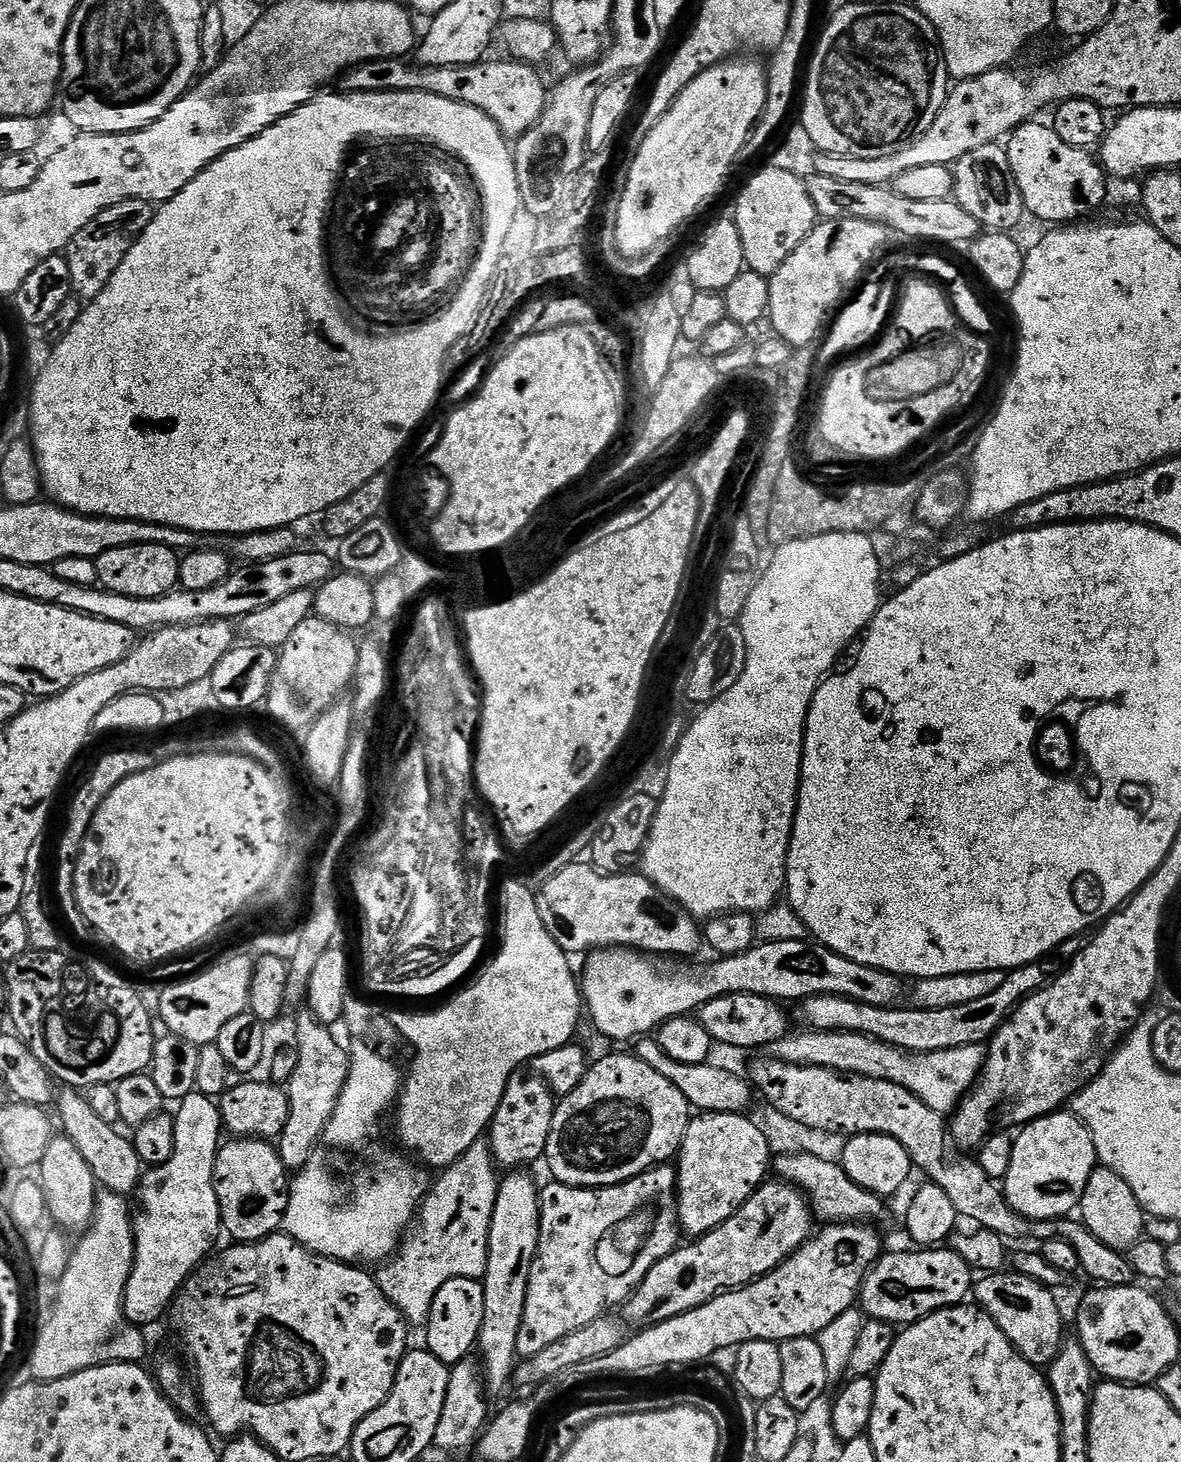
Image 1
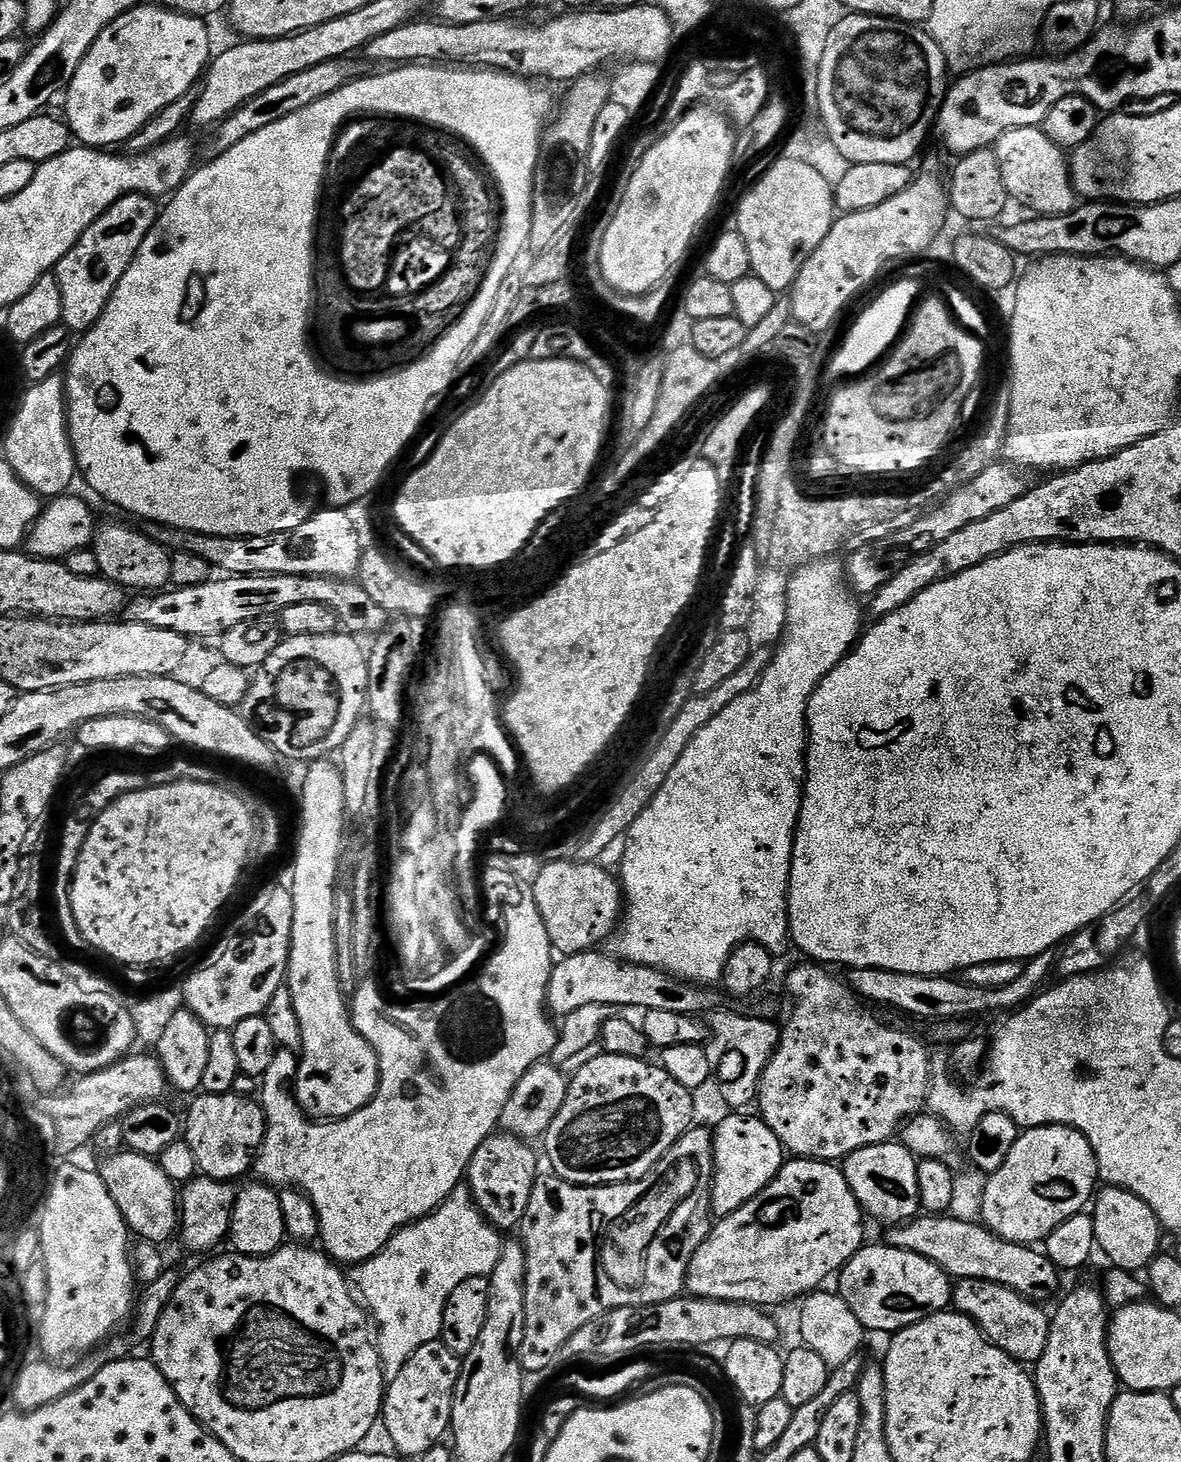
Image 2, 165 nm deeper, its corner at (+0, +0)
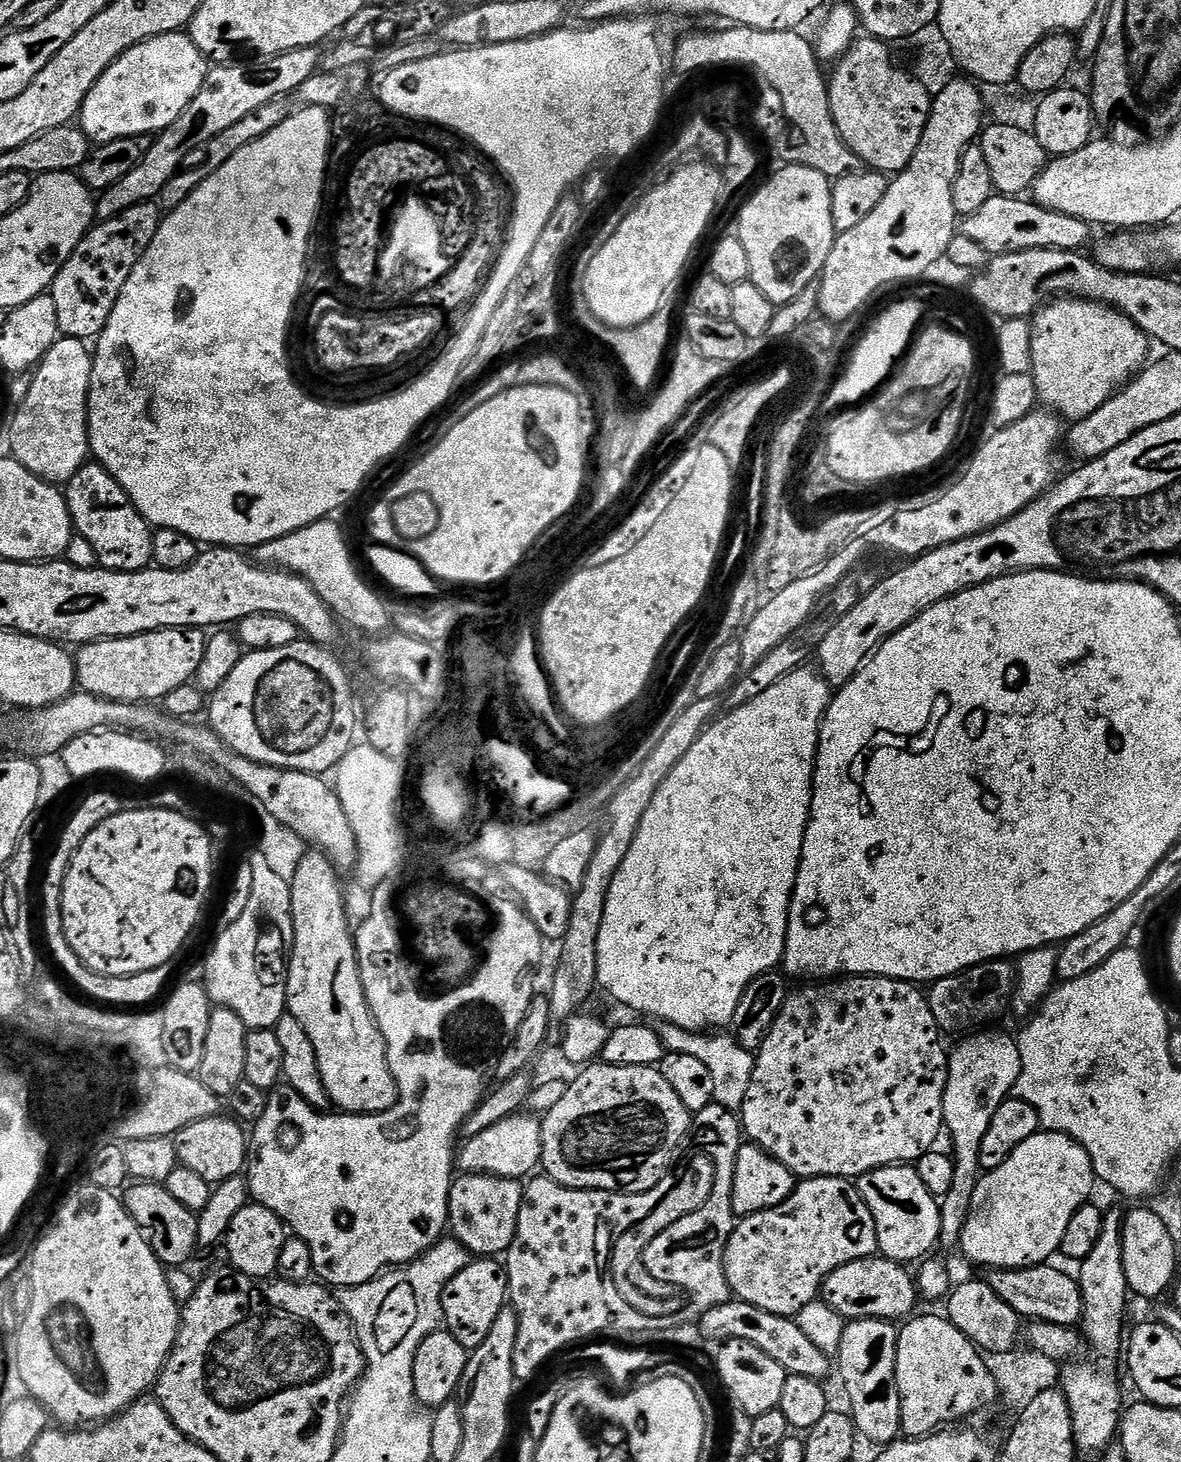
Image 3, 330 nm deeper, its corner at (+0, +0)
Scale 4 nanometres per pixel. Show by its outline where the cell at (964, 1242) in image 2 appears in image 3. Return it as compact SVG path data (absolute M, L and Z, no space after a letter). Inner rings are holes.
M1055 1263L1035 1264L1029 1268L998 1268L989 1271L986 1282L1025 1321L1054 1322L1067 1328L1079 1325L1082 1314L1080 1281L1075 1275L1055 1268Z

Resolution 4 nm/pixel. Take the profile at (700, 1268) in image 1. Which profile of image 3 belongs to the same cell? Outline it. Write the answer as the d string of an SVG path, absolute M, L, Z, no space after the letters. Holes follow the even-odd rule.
M810 1176L801 1179L797 1183L796 1189L790 1194L790 1198L786 1198L786 1202L782 1202L770 1210L762 1210L753 1216L745 1216L737 1223L732 1230L732 1237L728 1239L728 1245L724 1251L724 1269L726 1270L728 1285L732 1287L732 1295L735 1299L750 1302L750 1306L758 1306L758 1310L770 1310L770 1314L794 1318L800 1313L802 1306L806 1306L810 1301L819 1297L820 1288L824 1285L824 1279L834 1270L838 1270L838 1266L846 1266L846 1262L854 1262L867 1256L877 1255L877 1252L878 1234L876 1233L874 1214L870 1214L870 1206L866 1206L859 1187L851 1179L843 1176Z

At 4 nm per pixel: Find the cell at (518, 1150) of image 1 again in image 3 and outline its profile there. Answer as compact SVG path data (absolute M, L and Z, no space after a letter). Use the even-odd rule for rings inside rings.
M457 1175L448 1195L448 1228L451 1235L473 1257L503 1257L514 1242L523 1197L524 1184L520 1180L501 1176Z

